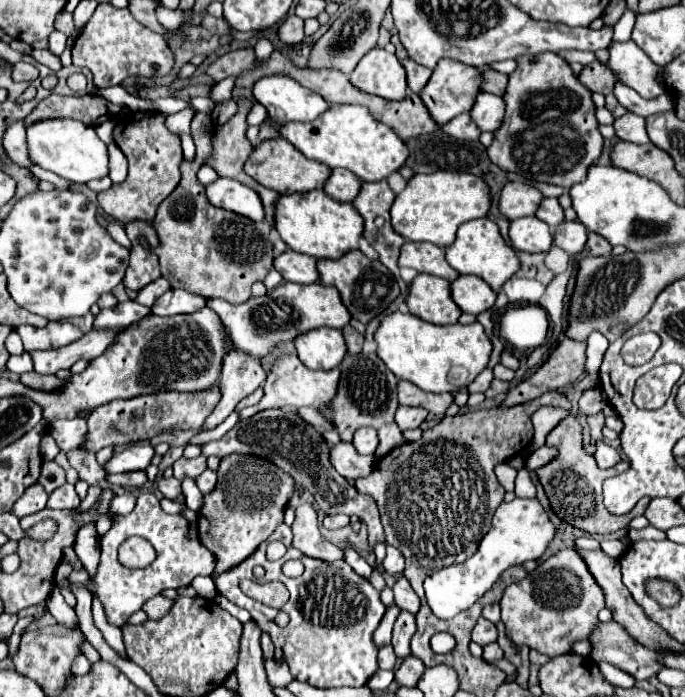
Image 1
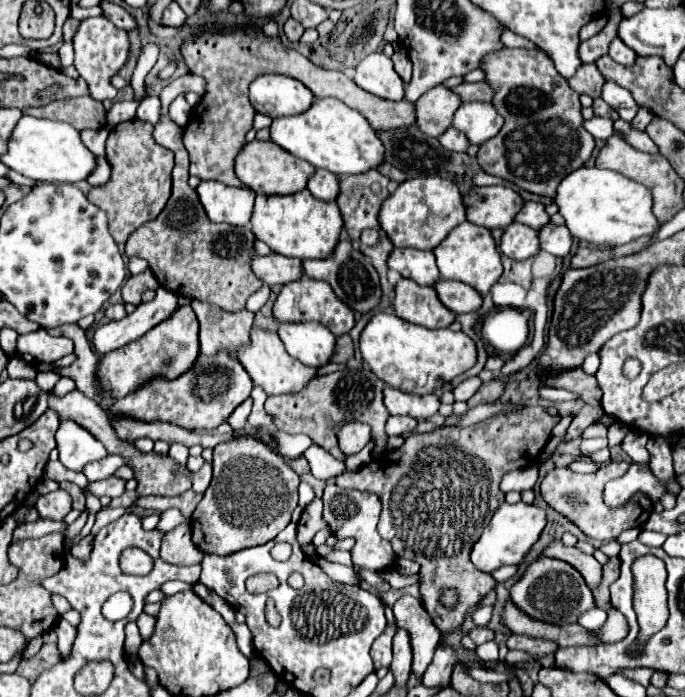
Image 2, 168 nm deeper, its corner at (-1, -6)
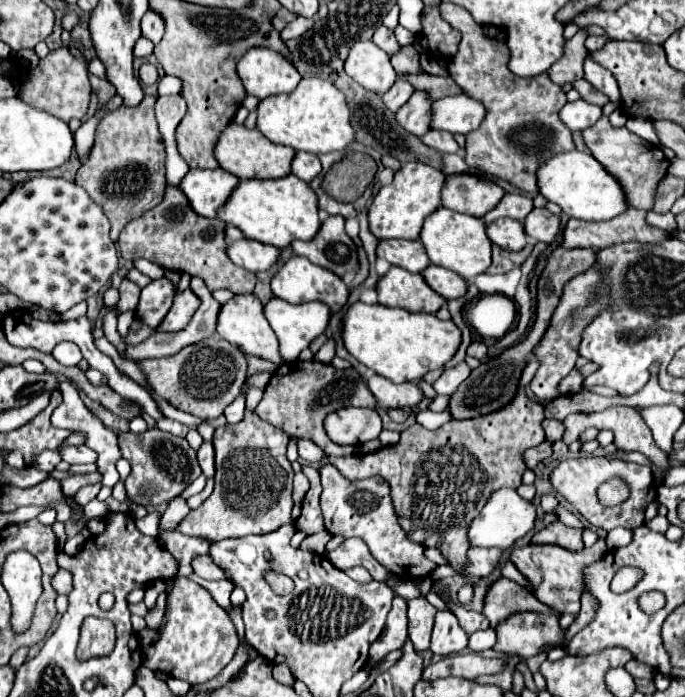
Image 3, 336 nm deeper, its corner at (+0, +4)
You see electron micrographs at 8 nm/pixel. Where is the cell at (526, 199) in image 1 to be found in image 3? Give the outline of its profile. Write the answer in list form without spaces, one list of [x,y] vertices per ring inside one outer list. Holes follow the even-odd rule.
[[[467,173],[467,175],[449,175],[443,185],[441,197],[443,197],[443,207],[473,217],[483,217],[485,213],[497,207],[503,195],[505,189],[501,189],[491,179]],[[459,187],[465,187],[467,191],[461,193]]]

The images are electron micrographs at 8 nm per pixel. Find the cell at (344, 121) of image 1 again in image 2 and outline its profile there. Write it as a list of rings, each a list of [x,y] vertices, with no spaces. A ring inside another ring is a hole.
[[[334,97],[314,99],[302,115],[274,119],[270,125],[270,139],[298,159],[312,163],[316,169],[340,173],[364,173],[384,161],[384,145],[376,137],[370,123],[354,109],[346,107]]]

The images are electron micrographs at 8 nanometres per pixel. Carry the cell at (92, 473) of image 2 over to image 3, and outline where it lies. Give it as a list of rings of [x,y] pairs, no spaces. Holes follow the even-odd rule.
[[[79,445],[79,447],[61,447],[63,461],[67,463],[97,463],[97,453],[93,449]]]

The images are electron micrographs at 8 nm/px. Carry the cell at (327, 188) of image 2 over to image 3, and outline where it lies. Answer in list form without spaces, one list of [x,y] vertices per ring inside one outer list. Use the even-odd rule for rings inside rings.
[[[297,151],[295,159],[293,159],[293,165],[291,165],[291,173],[297,175],[299,179],[311,183],[321,173],[319,157],[313,155],[313,153],[301,153],[301,151]]]

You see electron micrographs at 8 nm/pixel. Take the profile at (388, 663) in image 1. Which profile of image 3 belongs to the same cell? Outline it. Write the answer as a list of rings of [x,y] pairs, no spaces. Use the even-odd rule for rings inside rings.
[[[395,597],[393,607],[387,615],[385,629],[383,629],[381,637],[369,649],[369,659],[379,661],[389,651],[401,649],[405,639],[407,639],[407,601],[403,597]]]

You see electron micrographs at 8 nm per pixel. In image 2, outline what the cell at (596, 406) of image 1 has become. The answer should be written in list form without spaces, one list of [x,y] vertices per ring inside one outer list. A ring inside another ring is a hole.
[[[624,461],[622,463],[608,463],[608,465],[600,467],[600,471],[592,473],[592,475],[574,473],[569,468],[552,469],[542,479],[540,493],[542,493],[544,501],[552,509],[556,509],[564,517],[568,517],[590,539],[596,539],[596,541],[612,541],[622,531],[644,525],[644,521],[650,517],[650,511],[652,511],[652,503],[650,503],[650,499],[646,499],[646,495],[638,495],[638,497],[630,499],[630,503],[626,503],[626,507],[616,507],[616,509],[606,507],[606,503],[602,499],[602,487],[610,479],[622,477],[628,471],[628,467],[630,467],[630,463],[624,463]]]

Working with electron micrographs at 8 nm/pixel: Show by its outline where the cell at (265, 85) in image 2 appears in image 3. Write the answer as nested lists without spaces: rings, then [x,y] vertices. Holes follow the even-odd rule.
[[[265,47],[249,49],[249,53],[241,57],[239,77],[245,91],[259,99],[293,93],[303,79],[291,61]]]

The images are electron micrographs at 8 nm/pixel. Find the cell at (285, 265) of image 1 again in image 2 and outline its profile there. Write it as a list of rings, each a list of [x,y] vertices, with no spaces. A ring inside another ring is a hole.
[[[270,253],[264,257],[254,255],[250,269],[254,269],[254,275],[258,275],[258,279],[266,285],[286,285],[302,277],[302,261],[282,257],[278,253]]]

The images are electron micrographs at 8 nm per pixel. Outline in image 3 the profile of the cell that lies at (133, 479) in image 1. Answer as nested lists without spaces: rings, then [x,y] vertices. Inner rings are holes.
[[[89,473],[89,475],[73,475],[69,479],[63,479],[61,485],[63,485],[65,495],[75,495],[81,487],[93,485],[93,483],[99,483],[99,481],[101,481],[101,473]]]

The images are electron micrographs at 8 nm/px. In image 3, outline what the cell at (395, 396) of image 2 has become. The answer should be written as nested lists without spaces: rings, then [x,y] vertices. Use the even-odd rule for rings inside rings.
[[[373,375],[369,379],[369,389],[373,391],[373,395],[377,397],[379,405],[389,409],[389,407],[417,407],[425,395],[423,391],[417,387],[417,383],[393,383],[381,375]]]

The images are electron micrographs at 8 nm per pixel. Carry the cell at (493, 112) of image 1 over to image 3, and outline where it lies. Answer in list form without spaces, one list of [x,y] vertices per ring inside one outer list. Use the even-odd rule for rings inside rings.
[[[469,95],[443,97],[433,103],[433,129],[445,129],[451,133],[471,133],[475,131],[487,115],[487,109],[481,101],[471,99]]]

